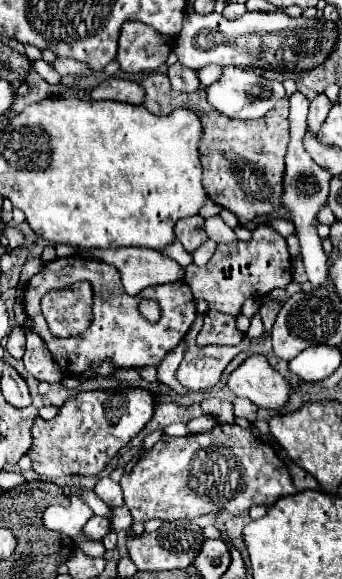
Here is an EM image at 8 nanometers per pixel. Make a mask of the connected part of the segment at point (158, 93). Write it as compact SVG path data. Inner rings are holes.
M150 74L140 80L146 88L148 96L144 106L160 116L170 114L176 108L188 108L196 112L204 124L204 138L200 144L200 156L204 164L204 188L208 196L234 212L242 226L252 222L256 216L274 214L282 208L282 192L284 192L284 156L290 142L288 128L288 98L280 100L276 108L272 108L260 120L234 120L220 114L216 108L208 104L206 90L196 92L178 92L170 86L166 74Z

